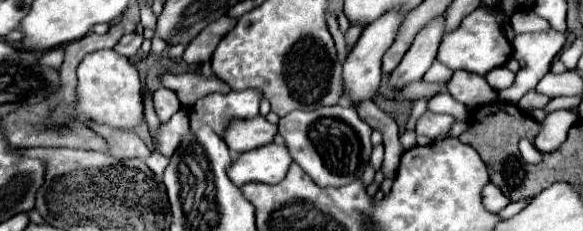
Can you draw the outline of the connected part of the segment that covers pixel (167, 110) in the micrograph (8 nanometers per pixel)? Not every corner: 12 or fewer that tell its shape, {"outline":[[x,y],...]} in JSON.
{"outline":[[163,86],[153,92],[161,122],[181,108],[177,94]]}

